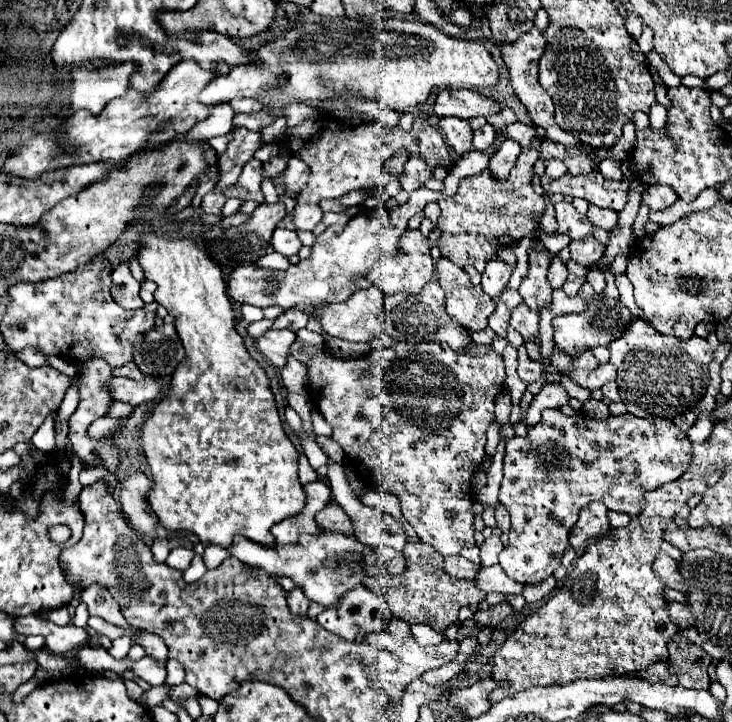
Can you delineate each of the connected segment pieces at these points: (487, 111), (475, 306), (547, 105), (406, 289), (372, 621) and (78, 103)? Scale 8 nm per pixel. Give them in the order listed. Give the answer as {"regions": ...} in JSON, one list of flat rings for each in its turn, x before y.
{"regions":[[[440,90,438,98,436,98,436,106,434,106,438,116,458,116,464,120,476,118,476,116,492,116,496,112,500,112,500,104,494,102,492,98,486,98,478,92,470,92,470,90]],[[440,258,436,270,446,294,448,316,468,330,484,330,490,314,496,310,494,300,482,290,482,286,472,286,466,272,450,260]],[[482,10,476,12,476,18,480,20,480,30,482,30,484,38,490,40,492,44,496,44,496,46,500,48,502,60,504,60,508,72,510,72,510,82,512,82,512,86,514,86,514,92,516,92,518,100,526,106,526,110,528,110,532,122,534,122,538,128,542,128,544,134,546,134,546,138,550,138,552,142,560,142,560,144,564,144,564,146,588,148,588,146,584,146,580,140,574,140,574,136,570,136,570,134,562,132,562,128,558,128,558,124,554,122,554,104,552,104,550,96,546,94,546,90,538,84,538,60,540,60,540,56,542,56,542,52,544,52,544,46,546,46,546,40,544,40,544,36,542,36,542,32,538,32,536,28,532,28,530,32,526,32,524,36,520,36,520,38,514,40,514,42,500,42,500,40,494,38,494,34,492,34,492,30,490,30,490,24,488,24,488,20,484,18,484,12,482,12]],[[406,230,400,240,398,240,398,252,394,256,382,256,378,262,372,266,367,278,371,284,378,287,384,294,393,295,396,292,402,294,418,294,424,284,430,282,432,278,432,258,428,250,428,238,420,230]],[[356,586,348,590,332,608,326,608,316,620,326,630,350,642,358,642,364,634,386,628,390,618,390,610,380,596,370,592,366,586]],[[134,62,110,64,102,68,74,68,68,106,74,110,86,108,98,116,110,100,128,92,128,78,136,72,136,68,138,66]]]}

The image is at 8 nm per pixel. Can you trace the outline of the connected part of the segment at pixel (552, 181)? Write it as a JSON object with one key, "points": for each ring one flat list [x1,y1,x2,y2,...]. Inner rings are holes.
{"points":[[590,172,584,176,564,174,560,178,550,178,546,174,542,176,542,186,546,192,584,198,590,204,596,204,600,208,612,208,612,210,622,210,626,206,630,182,632,180,614,182,604,178,600,172]]}

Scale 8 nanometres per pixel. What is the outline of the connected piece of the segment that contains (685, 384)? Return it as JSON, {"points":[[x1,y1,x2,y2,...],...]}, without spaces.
{"points":[[634,318,634,324,626,328,622,338,610,344,610,352,610,362,618,368,616,384,628,412,670,420,680,416,688,406,694,406,704,396,710,378,708,364,714,358,714,350,708,340,700,336,692,336,690,340,662,336,642,318]]}

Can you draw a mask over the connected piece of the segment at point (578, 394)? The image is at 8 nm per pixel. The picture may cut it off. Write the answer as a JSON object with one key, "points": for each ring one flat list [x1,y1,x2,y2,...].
{"points":[[560,378,560,382,562,382,562,388,566,388,568,394,570,394,572,398,576,398,576,400,580,400,580,402,588,402,588,400,592,398,592,396,590,396,590,390,586,390,586,388,574,384,572,380,568,380,568,378]]}

